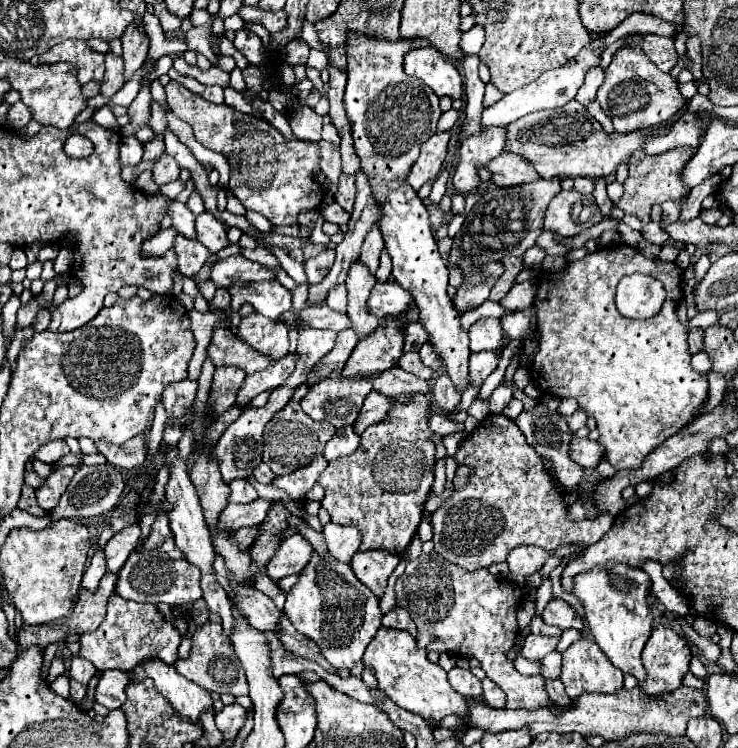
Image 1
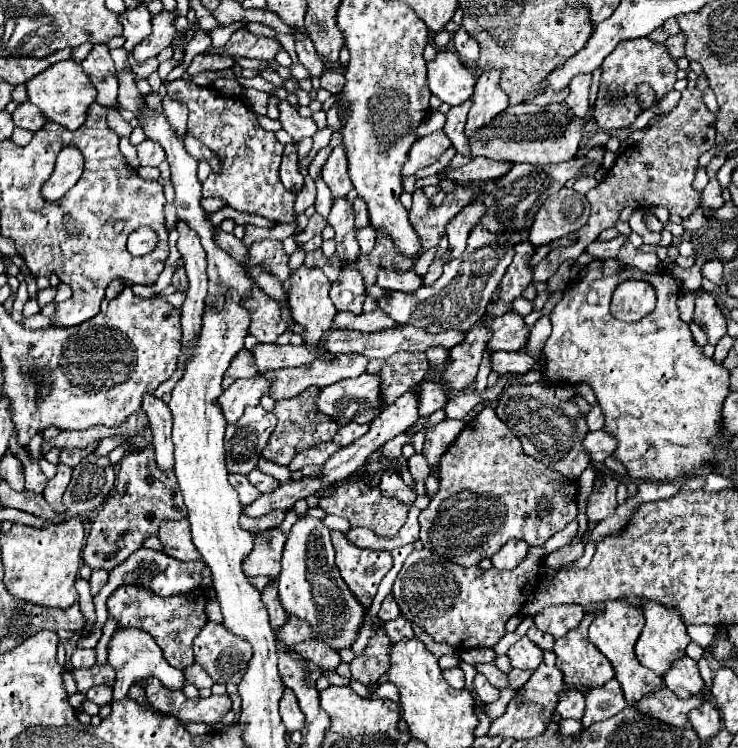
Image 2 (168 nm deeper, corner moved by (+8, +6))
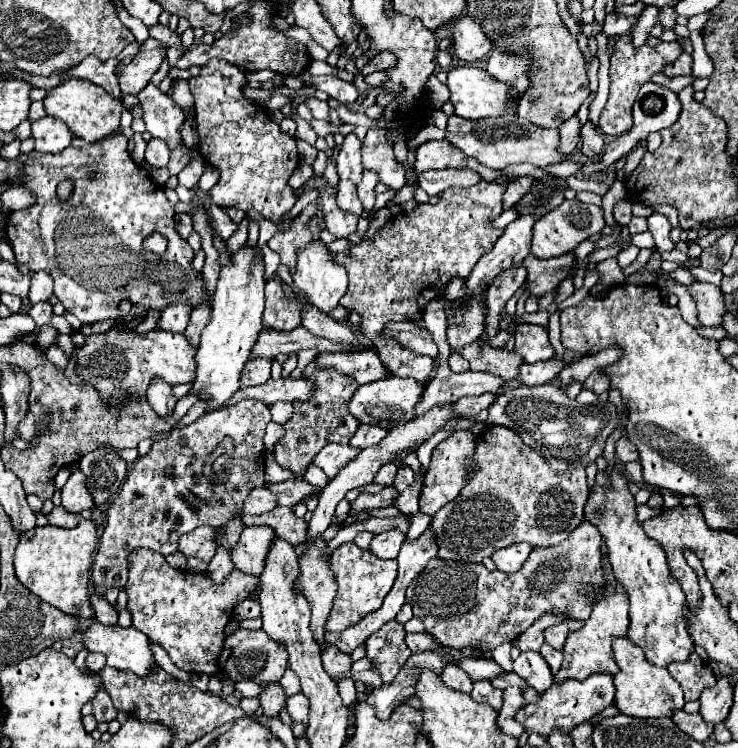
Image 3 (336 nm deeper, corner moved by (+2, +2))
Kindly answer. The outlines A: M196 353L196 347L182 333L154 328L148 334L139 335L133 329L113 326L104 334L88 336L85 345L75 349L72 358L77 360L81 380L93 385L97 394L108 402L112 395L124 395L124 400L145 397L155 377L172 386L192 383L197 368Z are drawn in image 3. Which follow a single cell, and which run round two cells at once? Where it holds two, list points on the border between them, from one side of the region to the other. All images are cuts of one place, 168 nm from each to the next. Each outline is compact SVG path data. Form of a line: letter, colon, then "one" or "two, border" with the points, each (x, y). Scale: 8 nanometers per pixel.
A: one

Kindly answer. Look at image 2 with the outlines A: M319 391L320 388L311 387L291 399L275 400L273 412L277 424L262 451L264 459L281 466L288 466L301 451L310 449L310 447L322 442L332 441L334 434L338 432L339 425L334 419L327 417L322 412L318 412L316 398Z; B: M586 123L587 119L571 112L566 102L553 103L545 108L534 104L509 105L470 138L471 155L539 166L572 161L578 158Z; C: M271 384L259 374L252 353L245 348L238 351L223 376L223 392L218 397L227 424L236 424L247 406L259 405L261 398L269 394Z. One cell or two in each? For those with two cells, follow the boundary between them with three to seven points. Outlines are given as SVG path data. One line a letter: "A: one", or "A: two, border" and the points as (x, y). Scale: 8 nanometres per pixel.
A: one
B: one
C: two, border (258, 374), (255, 373), (247, 378), (236, 379), (223, 390)

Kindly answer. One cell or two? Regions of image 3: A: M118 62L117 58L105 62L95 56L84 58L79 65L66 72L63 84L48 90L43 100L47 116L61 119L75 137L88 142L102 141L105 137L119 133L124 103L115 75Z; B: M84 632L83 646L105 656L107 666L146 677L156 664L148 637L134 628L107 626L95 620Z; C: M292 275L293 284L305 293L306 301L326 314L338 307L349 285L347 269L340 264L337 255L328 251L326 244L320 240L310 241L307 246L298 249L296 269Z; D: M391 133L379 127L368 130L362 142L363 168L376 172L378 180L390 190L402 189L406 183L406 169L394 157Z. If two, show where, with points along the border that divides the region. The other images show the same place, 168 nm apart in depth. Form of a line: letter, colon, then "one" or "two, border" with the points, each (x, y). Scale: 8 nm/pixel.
A: two, border (65, 80), (69, 78), (88, 80), (102, 87), (109, 94), (120, 97)
B: one
C: one
D: one

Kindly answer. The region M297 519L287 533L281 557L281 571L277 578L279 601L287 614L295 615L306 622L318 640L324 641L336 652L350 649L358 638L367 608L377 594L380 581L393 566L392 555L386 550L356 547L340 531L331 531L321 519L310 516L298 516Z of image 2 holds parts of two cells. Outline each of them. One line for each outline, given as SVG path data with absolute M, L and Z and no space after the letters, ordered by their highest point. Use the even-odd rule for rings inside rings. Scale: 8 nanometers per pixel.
M298 516L287 533L277 578L278 598L287 614L306 622L320 641L336 652L350 649L364 624L367 607L351 593L335 563L331 529L321 519Z
M331 531L335 563L342 580L364 607L369 608L380 581L390 571L392 555L386 550L359 548L348 542L340 531Z

